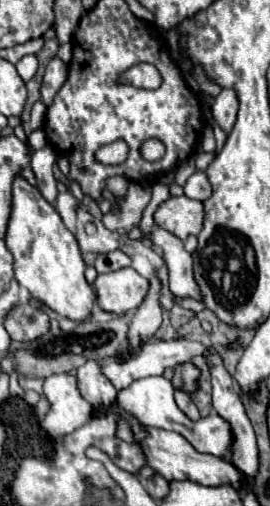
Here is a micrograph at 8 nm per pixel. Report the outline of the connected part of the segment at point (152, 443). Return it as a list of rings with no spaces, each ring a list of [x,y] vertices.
[[[143,427],[143,429],[147,431],[147,435],[141,439],[141,449],[143,449],[145,461],[151,469],[155,469],[167,481],[189,479],[189,481],[197,481],[201,485],[227,483],[227,485],[233,485],[235,489],[239,489],[243,475],[231,465],[231,461],[223,461],[219,457],[199,453],[183,435],[179,435],[175,431],[165,431],[165,429],[155,429],[155,427]]]

